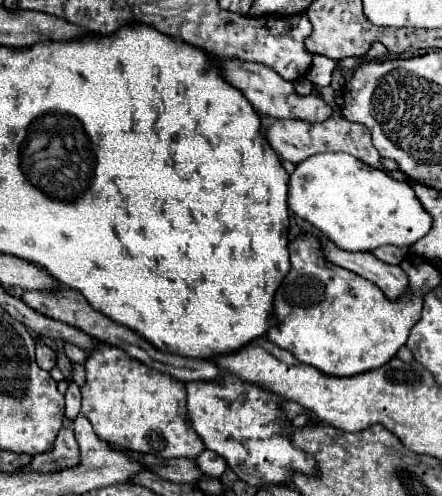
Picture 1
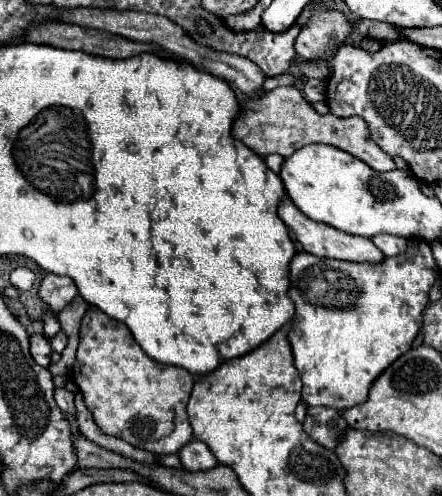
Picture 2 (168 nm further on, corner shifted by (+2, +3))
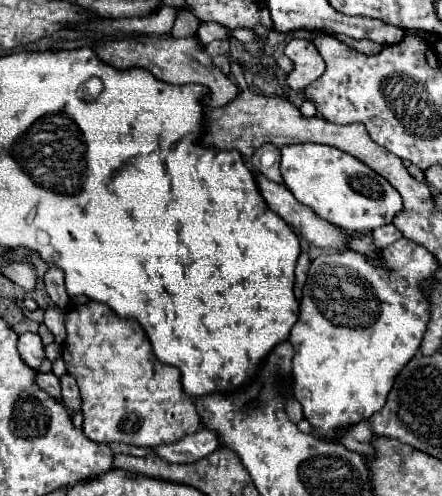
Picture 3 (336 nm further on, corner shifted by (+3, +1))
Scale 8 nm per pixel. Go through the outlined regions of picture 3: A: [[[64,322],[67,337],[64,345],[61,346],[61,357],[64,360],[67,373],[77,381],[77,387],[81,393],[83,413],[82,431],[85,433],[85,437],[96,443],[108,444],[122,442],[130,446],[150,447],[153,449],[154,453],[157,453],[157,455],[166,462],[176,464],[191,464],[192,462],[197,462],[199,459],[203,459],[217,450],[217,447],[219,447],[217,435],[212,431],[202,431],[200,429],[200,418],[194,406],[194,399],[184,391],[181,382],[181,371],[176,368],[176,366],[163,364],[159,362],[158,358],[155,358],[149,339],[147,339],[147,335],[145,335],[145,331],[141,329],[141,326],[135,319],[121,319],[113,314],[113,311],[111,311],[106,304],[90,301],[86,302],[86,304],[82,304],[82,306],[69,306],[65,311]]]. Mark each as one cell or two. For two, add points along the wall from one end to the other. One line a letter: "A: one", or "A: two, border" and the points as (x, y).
A: two, border (200, 430), (189, 433), (169, 444), (158, 445), (153, 450)

